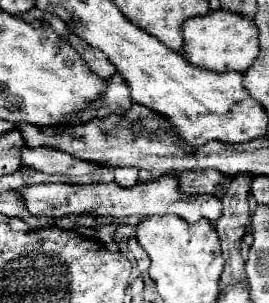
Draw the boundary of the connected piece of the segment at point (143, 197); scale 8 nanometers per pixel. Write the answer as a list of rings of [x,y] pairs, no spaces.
[[[162,176],[150,182],[138,182],[132,188],[120,188],[116,182],[112,184],[90,184],[90,186],[74,186],[74,184],[28,184],[16,190],[24,200],[26,210],[32,216],[70,216],[70,214],[90,214],[90,216],[164,216],[176,214],[186,222],[198,222],[206,218],[210,224],[222,216],[222,204],[216,196],[188,196],[176,192],[176,178]]]

